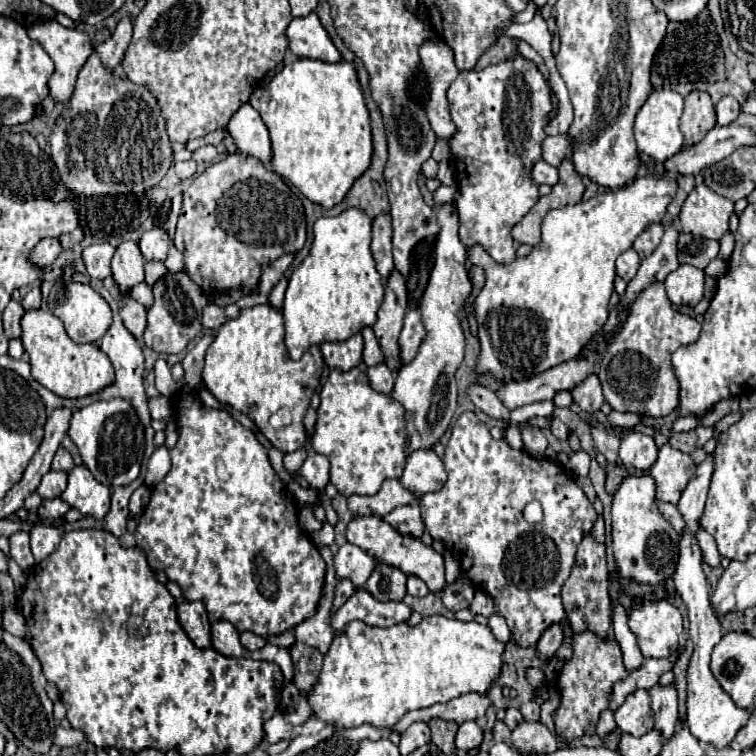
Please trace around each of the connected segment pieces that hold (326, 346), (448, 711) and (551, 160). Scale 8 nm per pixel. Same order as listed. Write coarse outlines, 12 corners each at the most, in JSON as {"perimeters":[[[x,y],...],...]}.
{"perimeters":[[[361,333],[345,341],[323,343],[331,369],[349,371],[361,363]],[[467,693],[449,703],[409,711],[393,729],[441,717],[463,723],[483,717],[489,695]],[[567,135],[547,137],[541,143],[543,161],[557,167],[571,155]]]}

